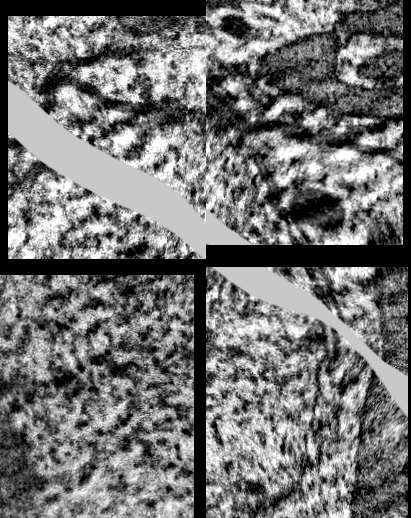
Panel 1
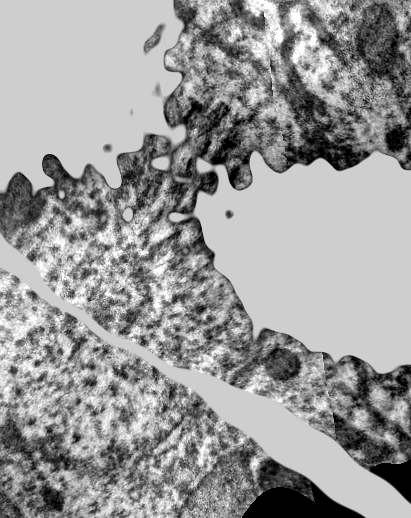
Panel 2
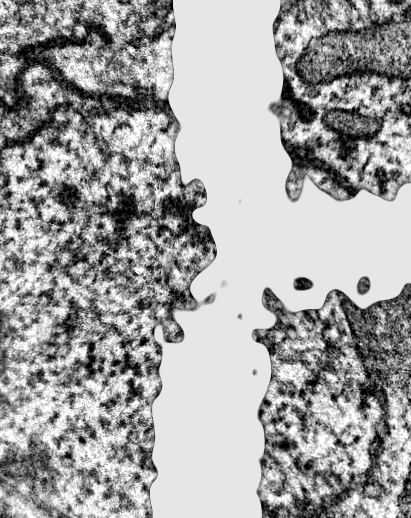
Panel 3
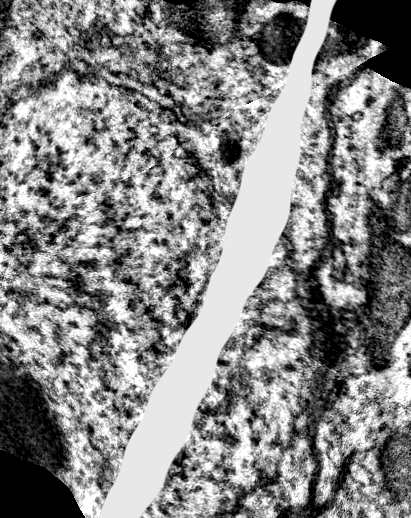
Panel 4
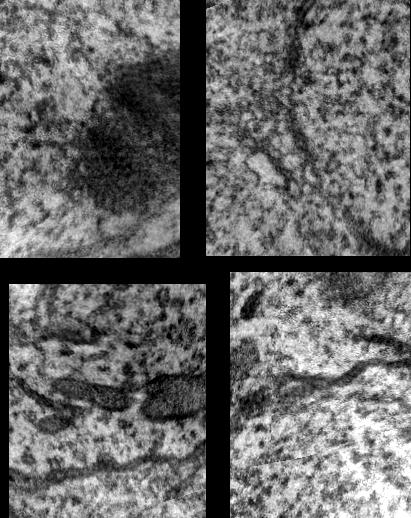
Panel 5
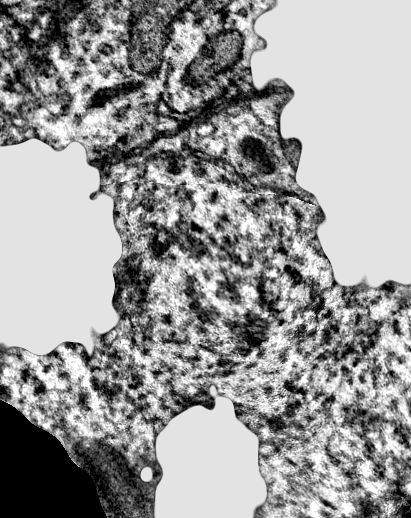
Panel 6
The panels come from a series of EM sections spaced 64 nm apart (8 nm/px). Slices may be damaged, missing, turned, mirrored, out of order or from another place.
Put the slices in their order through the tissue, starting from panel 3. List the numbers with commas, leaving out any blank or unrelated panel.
3, 6, 1, 2, 4, 5

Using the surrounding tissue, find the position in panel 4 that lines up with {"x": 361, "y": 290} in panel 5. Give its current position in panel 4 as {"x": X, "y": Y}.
{"x": 389, "y": 481}

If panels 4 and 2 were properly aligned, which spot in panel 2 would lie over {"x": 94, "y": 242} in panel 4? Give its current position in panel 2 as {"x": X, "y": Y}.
{"x": 148, "y": 301}

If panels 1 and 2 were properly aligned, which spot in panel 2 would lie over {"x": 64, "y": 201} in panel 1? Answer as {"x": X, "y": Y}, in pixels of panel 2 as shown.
{"x": 218, "y": 85}

